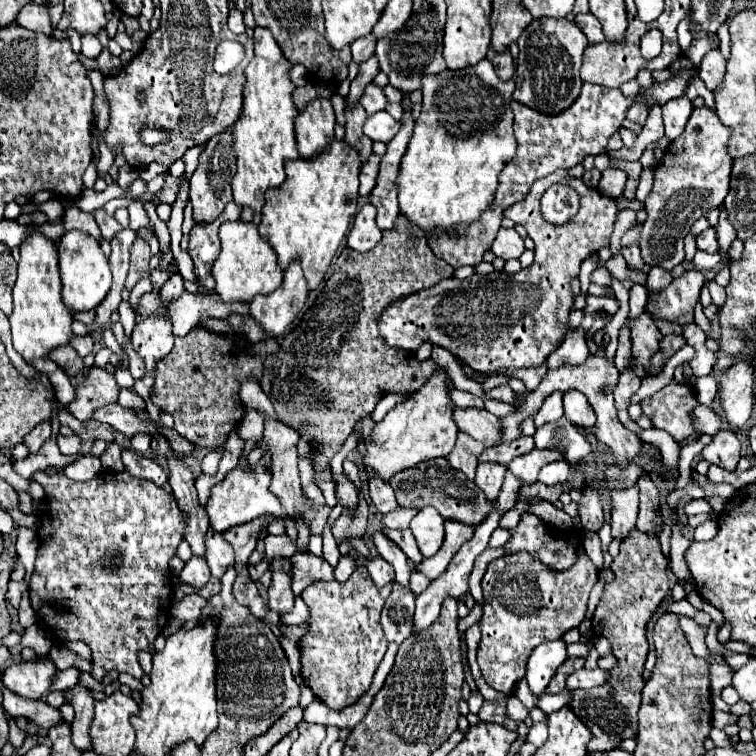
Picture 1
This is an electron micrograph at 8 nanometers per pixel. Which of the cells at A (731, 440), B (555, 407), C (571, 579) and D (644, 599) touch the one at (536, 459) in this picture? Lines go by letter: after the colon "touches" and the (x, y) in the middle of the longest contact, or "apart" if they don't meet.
A: apart
B: apart
C: apart
D: apart

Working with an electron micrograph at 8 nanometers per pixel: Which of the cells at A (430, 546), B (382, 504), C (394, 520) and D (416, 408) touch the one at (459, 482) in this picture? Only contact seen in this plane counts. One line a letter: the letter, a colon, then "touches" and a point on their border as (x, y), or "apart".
A: touches (436, 509)
B: touches (393, 492)
C: touches (408, 507)
D: touches (416, 464)

